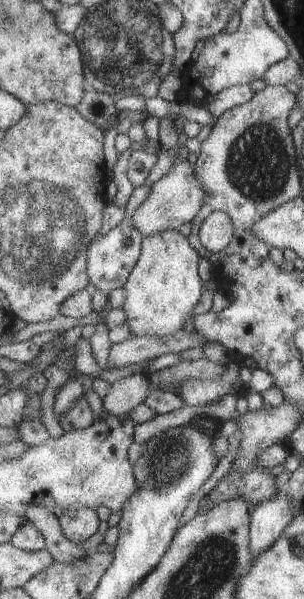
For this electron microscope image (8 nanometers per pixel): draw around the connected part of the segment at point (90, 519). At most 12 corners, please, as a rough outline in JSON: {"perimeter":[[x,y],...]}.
{"perimeter":[[70,508],[60,517],[77,544],[100,531],[96,508]]}

